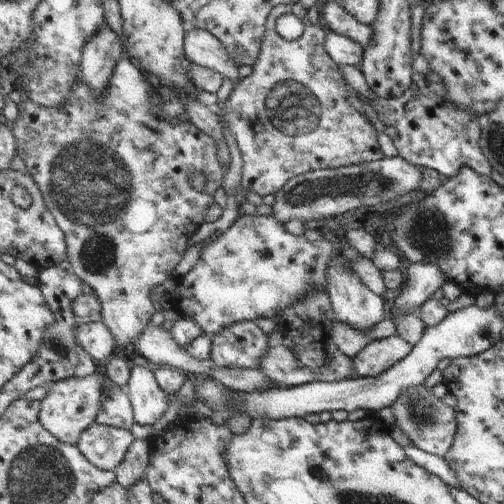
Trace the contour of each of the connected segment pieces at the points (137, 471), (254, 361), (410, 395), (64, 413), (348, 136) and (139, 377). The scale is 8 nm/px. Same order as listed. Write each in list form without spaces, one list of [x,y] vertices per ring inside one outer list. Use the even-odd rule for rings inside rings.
[[[137,440],[131,446],[131,452],[127,454],[127,460],[119,464],[115,474],[119,476],[119,484],[123,484],[127,490],[131,490],[135,484],[147,480],[147,470],[151,468],[151,442],[149,440]]]
[[[255,322],[233,324],[211,340],[211,360],[221,368],[261,370],[263,358],[271,350],[271,336],[265,334]]]
[[[407,388],[393,408],[397,416],[397,426],[409,434],[415,446],[441,458],[445,458],[451,452],[451,448],[455,446],[455,438],[459,434],[457,410],[449,408],[441,398],[437,398],[437,394],[431,388]]]
[[[95,372],[85,378],[69,378],[63,382],[55,382],[51,394],[43,400],[43,410],[41,410],[43,426],[63,444],[77,446],[83,432],[87,432],[87,428],[91,428],[97,422],[97,416],[101,412],[103,382],[105,376],[99,376]]]
[[[301,4],[295,6],[279,6],[271,12],[271,18],[267,22],[267,36],[263,42],[261,56],[257,64],[253,66],[253,74],[239,82],[239,86],[233,86],[233,94],[229,100],[221,106],[213,106],[213,110],[221,116],[227,116],[229,128],[239,144],[241,158],[243,158],[243,174],[241,174],[241,186],[247,192],[255,192],[259,196],[267,194],[279,194],[287,182],[295,176],[303,176],[307,172],[317,170],[337,170],[337,168],[349,168],[359,164],[371,164],[383,160],[383,146],[379,146],[379,134],[373,128],[373,124],[363,116],[351,102],[351,96],[357,96],[357,92],[351,92],[351,84],[347,82],[341,66],[329,56],[327,48],[327,34],[317,24],[311,22],[307,8]],[[281,14],[297,14],[305,20],[305,34],[303,38],[289,42],[277,32],[277,20]]]
[[[131,366],[129,396],[135,406],[135,420],[139,424],[155,426],[167,414],[167,392],[163,392],[155,378],[153,366]]]

